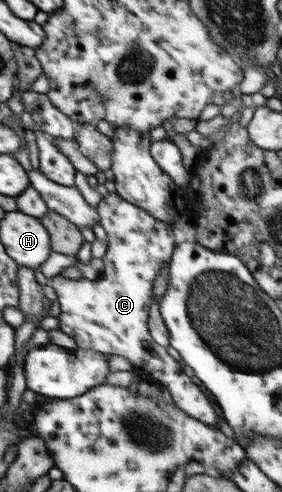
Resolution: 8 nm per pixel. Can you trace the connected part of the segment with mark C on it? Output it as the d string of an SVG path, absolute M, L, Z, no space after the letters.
M116 192L108 193L103 201L98 205L100 224L108 233L107 252L104 258L104 274L100 279L89 280L86 278L65 279L65 277L55 276L49 280L49 284L57 293L57 300L60 305L59 328L67 335L70 335L78 343L79 348L101 351L105 355L120 355L127 357L134 365L134 371L144 381L158 383L166 387L170 392L173 403L183 408L189 415L203 420L211 427L217 428L219 415L215 409L218 407L213 399L207 397L207 391L203 391L195 381L183 372L184 364L177 361L175 357L169 355L169 351L159 343L149 333L149 311L153 305L153 283L159 277L163 265L172 259L174 249L178 245L174 234L173 225L169 222L157 219L145 208L137 207L129 201L125 201Z

